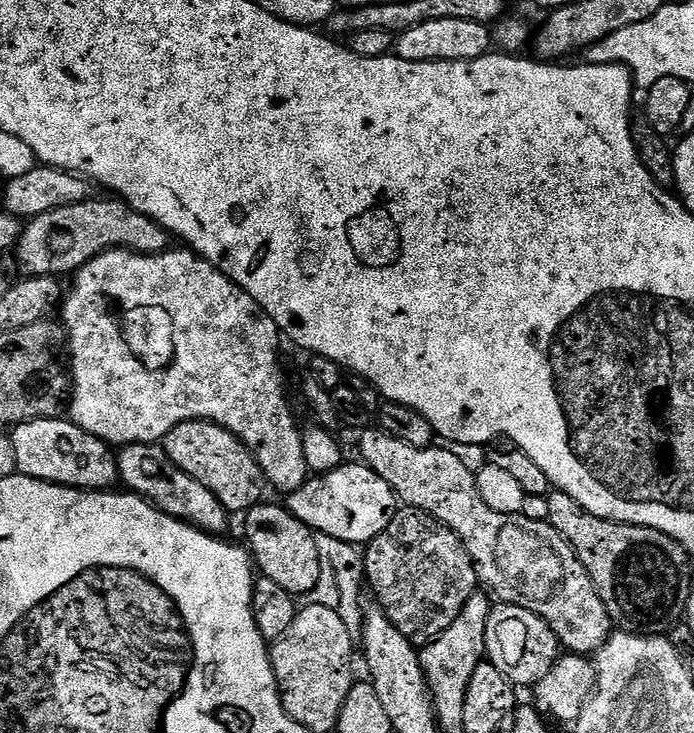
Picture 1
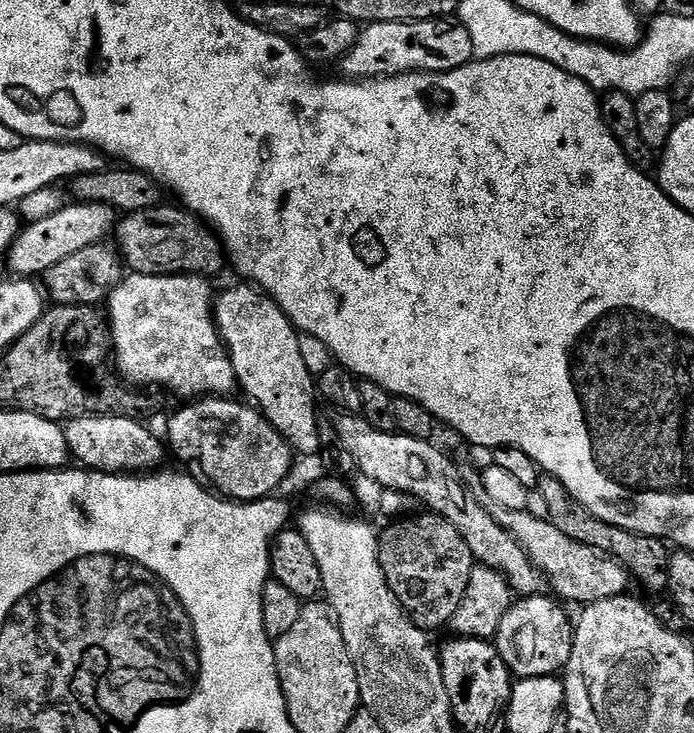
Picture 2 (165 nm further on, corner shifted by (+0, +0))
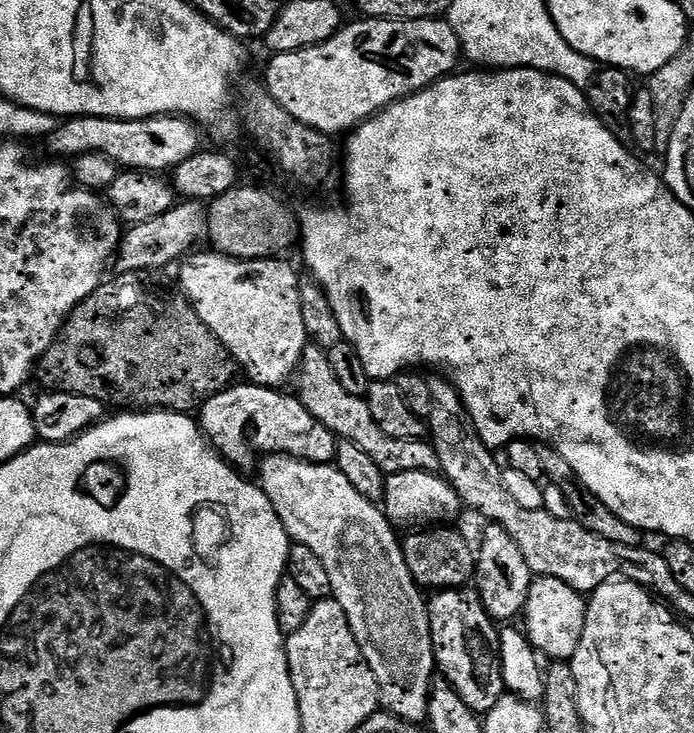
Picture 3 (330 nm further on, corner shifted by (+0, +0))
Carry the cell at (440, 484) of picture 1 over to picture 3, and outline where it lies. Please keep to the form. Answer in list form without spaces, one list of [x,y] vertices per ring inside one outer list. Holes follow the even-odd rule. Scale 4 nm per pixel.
[[[315,346],[305,348],[304,359],[301,360],[294,377],[295,384],[298,399],[302,402],[302,406],[306,406],[306,410],[310,410],[314,419],[322,422],[322,426],[329,428],[340,440],[354,442],[354,446],[358,446],[363,453],[368,454],[384,473],[415,472],[437,467],[436,451],[427,439],[399,440],[390,438],[382,434],[382,430],[378,430],[378,424],[370,415],[367,399],[342,390],[342,384],[334,378],[325,349]]]

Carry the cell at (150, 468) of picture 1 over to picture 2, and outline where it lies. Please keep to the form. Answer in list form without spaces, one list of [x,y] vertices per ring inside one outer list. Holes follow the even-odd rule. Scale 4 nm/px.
[[[83,416],[67,421],[64,437],[68,443],[68,455],[77,465],[94,472],[113,474],[148,474],[159,469],[166,456],[166,444],[160,440],[140,420],[131,420],[128,416]]]

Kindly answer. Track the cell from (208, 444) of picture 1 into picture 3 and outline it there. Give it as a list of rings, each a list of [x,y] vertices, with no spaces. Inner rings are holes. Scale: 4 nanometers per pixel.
[[[251,382],[233,383],[231,388],[214,394],[198,410],[198,423],[208,443],[223,456],[233,468],[245,470],[255,469],[258,461],[265,456],[293,456],[296,460],[305,460],[308,464],[332,464],[336,455],[338,438],[322,422],[318,422],[302,406],[302,402],[295,395],[287,396],[287,391],[263,388],[260,384]]]

